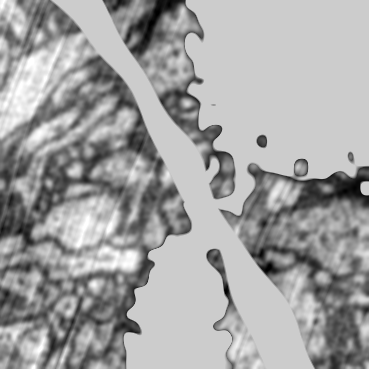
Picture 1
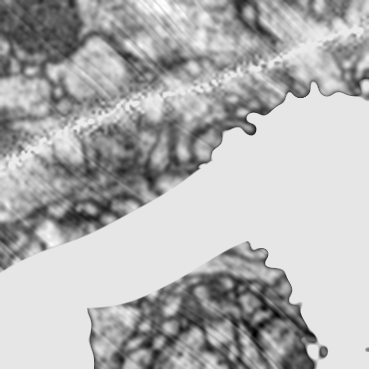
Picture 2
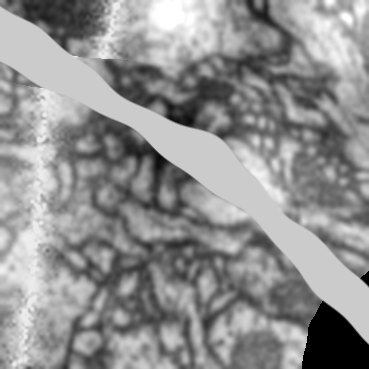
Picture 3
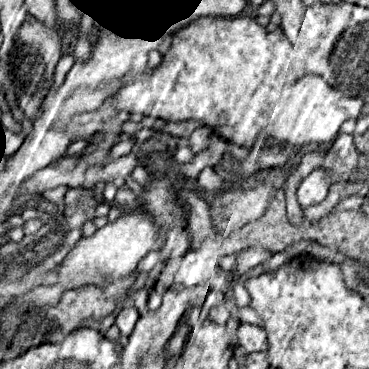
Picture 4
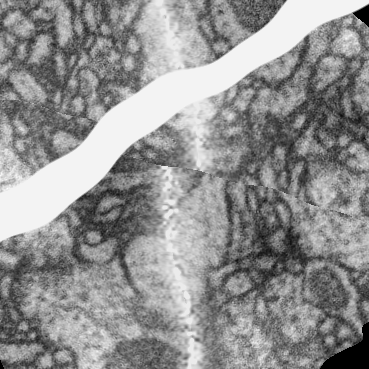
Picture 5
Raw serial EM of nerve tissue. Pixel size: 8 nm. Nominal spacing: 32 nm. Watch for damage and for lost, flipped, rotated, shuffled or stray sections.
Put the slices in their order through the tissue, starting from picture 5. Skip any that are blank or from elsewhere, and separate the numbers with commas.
5, 4, 3, 2, 1

